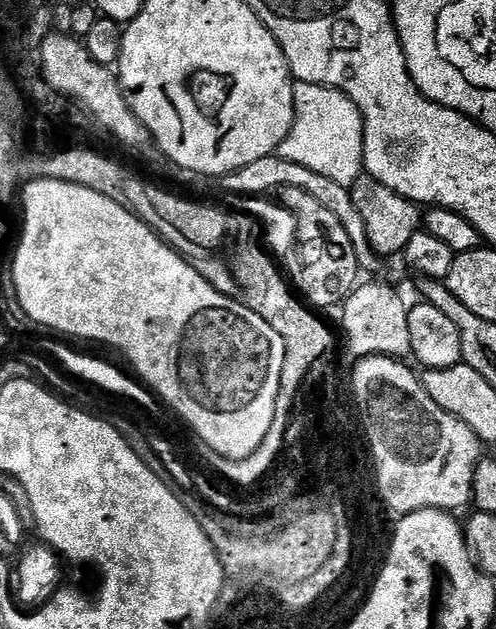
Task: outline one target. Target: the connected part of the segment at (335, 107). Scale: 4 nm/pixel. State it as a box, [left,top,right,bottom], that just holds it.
[277,84,364,187]

